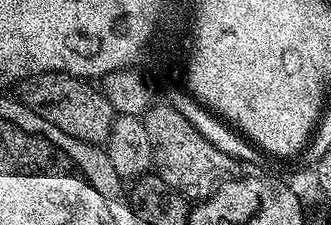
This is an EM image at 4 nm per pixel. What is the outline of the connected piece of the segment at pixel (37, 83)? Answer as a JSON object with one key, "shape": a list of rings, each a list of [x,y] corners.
{"shape":[[[43,72],[37,76],[30,77],[28,80],[20,81],[18,99],[21,104],[26,106],[26,110],[38,114],[38,118],[46,118],[46,122],[50,122],[50,126],[58,126],[58,130],[62,130],[62,134],[70,134],[70,138],[78,138],[84,144],[100,146],[108,139],[112,129],[114,111],[103,91],[97,85],[95,88],[92,84],[95,83],[78,76],[71,76],[65,72]]]}

